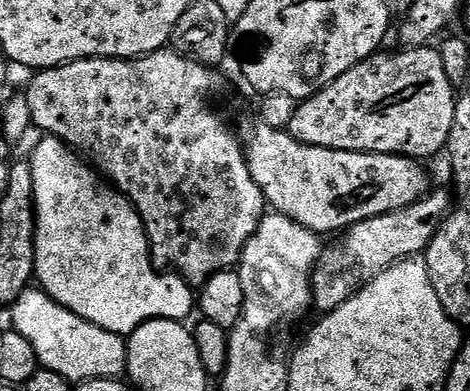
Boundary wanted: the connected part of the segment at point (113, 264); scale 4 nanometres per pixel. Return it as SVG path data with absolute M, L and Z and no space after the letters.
M44 136L41 139L41 142L33 148L32 155L30 155L32 171L34 172L34 200L36 201L36 273L34 278L39 289L45 290L53 300L62 304L62 308L70 308L70 312L82 316L82 320L86 320L90 324L98 324L98 328L106 328L106 332L114 332L121 336L132 334L139 326L153 322L155 318L165 318L178 323L188 320L184 318L190 317L192 310L194 314L193 287L175 272L159 274L152 267L154 255L148 244L148 233L144 230L144 222L140 219L140 213L136 211L135 206L115 186L105 181L87 161L82 160L81 155L77 154L71 146L67 146L61 138Z

